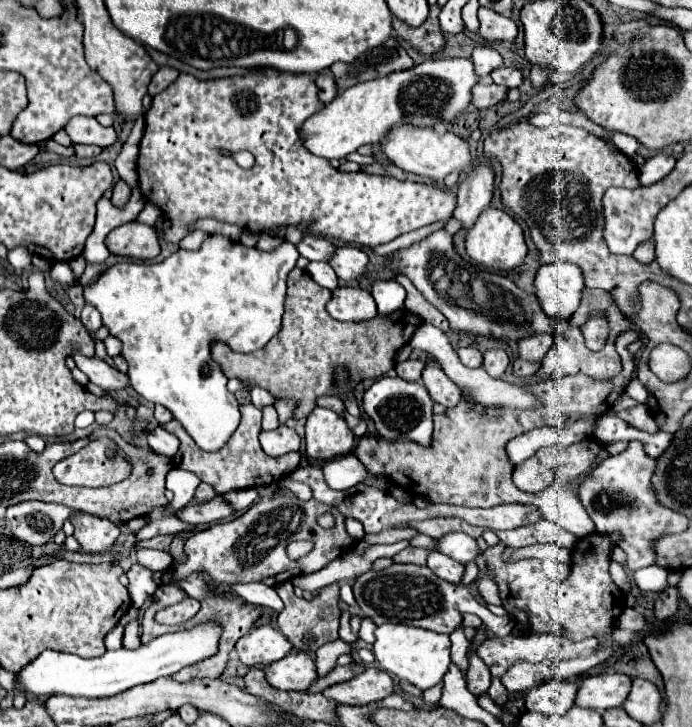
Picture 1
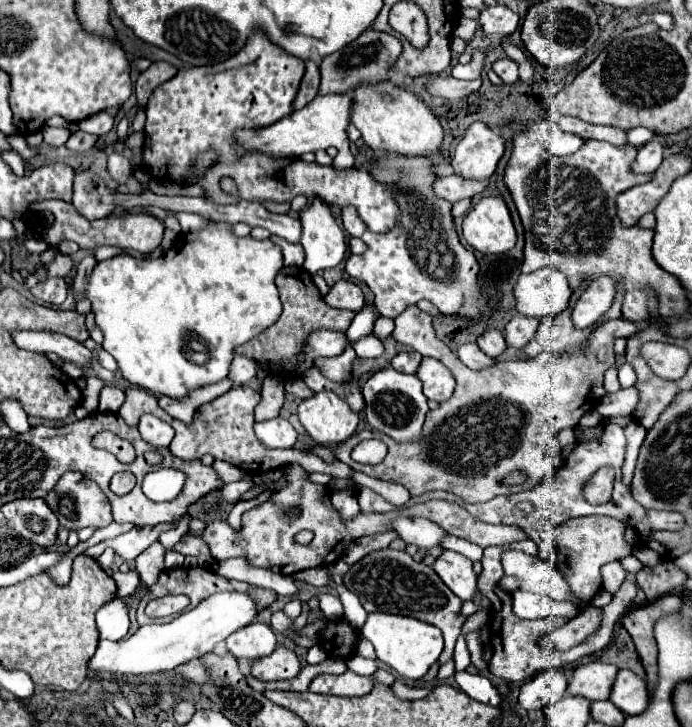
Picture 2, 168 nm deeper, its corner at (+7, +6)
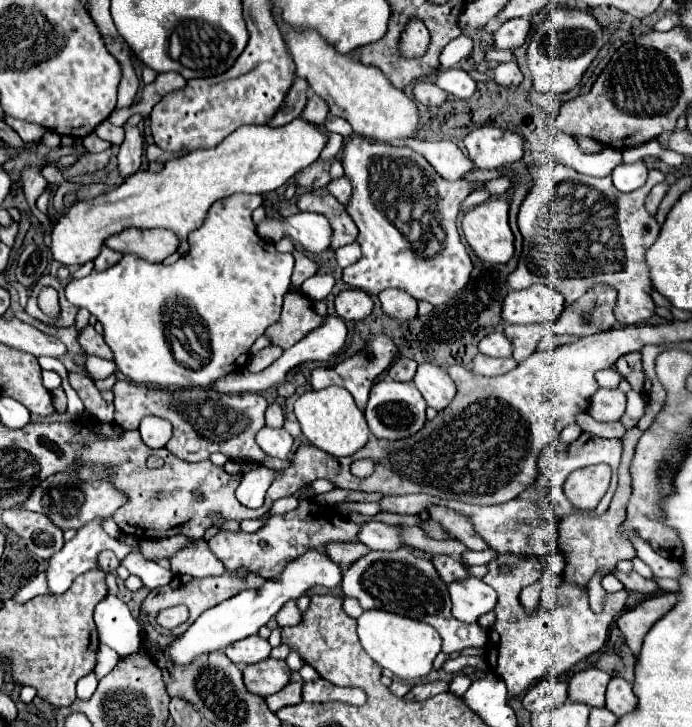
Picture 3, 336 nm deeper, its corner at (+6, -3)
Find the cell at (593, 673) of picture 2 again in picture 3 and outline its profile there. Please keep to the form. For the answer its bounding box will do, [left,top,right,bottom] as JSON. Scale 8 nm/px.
[568,668,610,708]

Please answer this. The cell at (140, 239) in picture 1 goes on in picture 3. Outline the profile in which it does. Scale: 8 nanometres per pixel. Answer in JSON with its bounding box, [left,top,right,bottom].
[104,228,178,262]

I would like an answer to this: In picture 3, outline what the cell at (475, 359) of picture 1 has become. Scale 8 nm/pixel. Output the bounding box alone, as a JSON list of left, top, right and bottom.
[472,354,516,376]

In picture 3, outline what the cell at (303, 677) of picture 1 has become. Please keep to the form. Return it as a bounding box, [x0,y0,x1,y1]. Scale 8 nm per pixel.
[244,658,292,698]

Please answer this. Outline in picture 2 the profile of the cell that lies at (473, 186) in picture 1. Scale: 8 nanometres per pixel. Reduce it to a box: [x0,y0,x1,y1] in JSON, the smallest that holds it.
[451,121,505,179]

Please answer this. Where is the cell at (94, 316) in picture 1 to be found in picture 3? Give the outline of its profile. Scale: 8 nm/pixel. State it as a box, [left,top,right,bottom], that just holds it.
[94,248,122,272]

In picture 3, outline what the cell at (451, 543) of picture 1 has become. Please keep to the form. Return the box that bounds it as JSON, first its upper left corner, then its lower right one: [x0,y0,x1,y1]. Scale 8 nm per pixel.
[358,520,406,550]

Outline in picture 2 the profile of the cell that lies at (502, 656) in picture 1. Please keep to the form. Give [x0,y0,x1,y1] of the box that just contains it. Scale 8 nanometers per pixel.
[541,605,601,649]

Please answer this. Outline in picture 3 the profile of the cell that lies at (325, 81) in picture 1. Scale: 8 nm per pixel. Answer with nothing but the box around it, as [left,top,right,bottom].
[270,78,310,126]

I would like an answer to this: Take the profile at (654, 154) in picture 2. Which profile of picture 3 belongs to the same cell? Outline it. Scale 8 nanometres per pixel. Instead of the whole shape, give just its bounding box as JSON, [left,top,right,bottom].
[612,160,648,192]

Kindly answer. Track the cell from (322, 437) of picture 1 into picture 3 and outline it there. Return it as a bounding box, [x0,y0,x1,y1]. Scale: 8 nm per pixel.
[294,386,368,456]

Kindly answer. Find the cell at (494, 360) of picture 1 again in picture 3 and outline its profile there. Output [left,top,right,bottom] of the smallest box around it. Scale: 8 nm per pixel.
[478,332,512,358]

